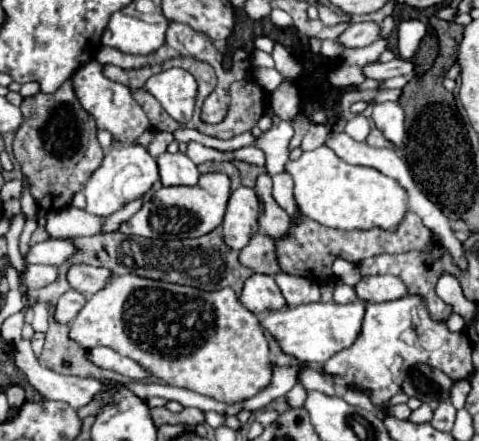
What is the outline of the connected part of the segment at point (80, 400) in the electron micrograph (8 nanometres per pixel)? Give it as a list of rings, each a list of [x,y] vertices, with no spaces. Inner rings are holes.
[[[20,341],[16,345],[16,365],[26,373],[30,385],[44,397],[54,401],[68,403],[74,411],[82,409],[92,401],[92,397],[102,387],[100,381],[92,377],[72,377],[72,375],[60,375],[56,371],[50,371],[42,367],[30,347],[30,341]]]

